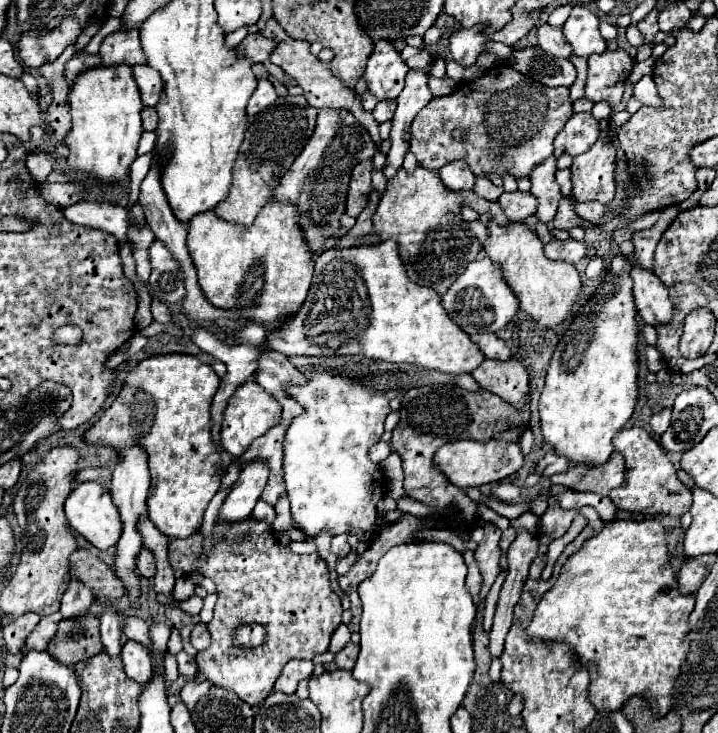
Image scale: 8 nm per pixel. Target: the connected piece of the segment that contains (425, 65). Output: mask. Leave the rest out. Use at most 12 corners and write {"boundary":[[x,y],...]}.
{"boundary":[[421,51],[407,65],[429,75],[433,53]]}

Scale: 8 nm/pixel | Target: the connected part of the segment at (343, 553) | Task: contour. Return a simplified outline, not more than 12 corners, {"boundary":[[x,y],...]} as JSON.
{"boundary":[[337,535],[331,541],[331,551],[343,559],[349,555],[349,535]]}

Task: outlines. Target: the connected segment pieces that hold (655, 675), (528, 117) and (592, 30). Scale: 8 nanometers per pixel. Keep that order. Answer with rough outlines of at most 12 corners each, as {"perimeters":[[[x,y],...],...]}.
{"perimeters":[[[613,519],[525,631],[569,643],[589,701],[671,707],[695,597],[663,525]],[[507,61],[411,125],[425,169],[525,177],[573,115]],[[573,7],[563,35],[577,57],[603,53],[599,17]]]}

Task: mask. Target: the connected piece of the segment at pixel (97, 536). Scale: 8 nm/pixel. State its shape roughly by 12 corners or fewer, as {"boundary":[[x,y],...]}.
{"boundary":[[81,483],[65,501],[69,525],[97,549],[121,537],[109,491]]}

